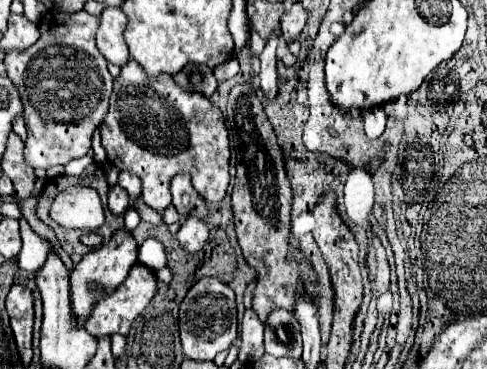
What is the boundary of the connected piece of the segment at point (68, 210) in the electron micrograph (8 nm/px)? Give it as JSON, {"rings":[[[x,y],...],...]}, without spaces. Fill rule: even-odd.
{"rings":[[[81,185],[70,187],[54,198],[50,218],[64,228],[81,231],[96,230],[105,222],[98,192]]]}

